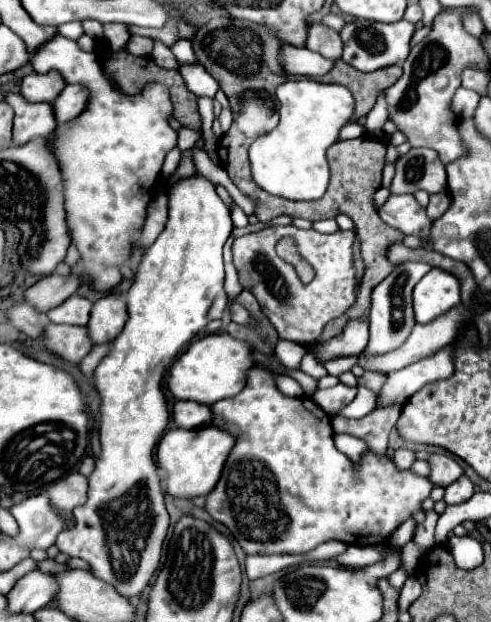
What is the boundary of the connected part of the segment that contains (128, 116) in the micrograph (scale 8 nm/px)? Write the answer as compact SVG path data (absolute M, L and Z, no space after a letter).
M55 34L51 40L41 44L35 54L31 54L29 64L35 72L45 74L49 70L59 70L67 84L83 84L91 92L91 104L83 112L83 116L61 124L53 132L53 154L57 156L63 182L65 182L65 210L67 210L67 224L71 228L71 240L81 252L81 274L97 288L97 290L111 290L121 282L119 266L129 258L129 244L135 232L141 230L147 204L153 198L151 194L141 192L155 192L157 178L161 174L161 166L165 154L177 146L177 132L169 126L167 118L171 116L171 100L169 92L163 84L147 84L141 94L137 96L123 96L111 88L111 84L103 78L103 70L95 52L85 52L79 48L75 40L69 40L61 34Z

